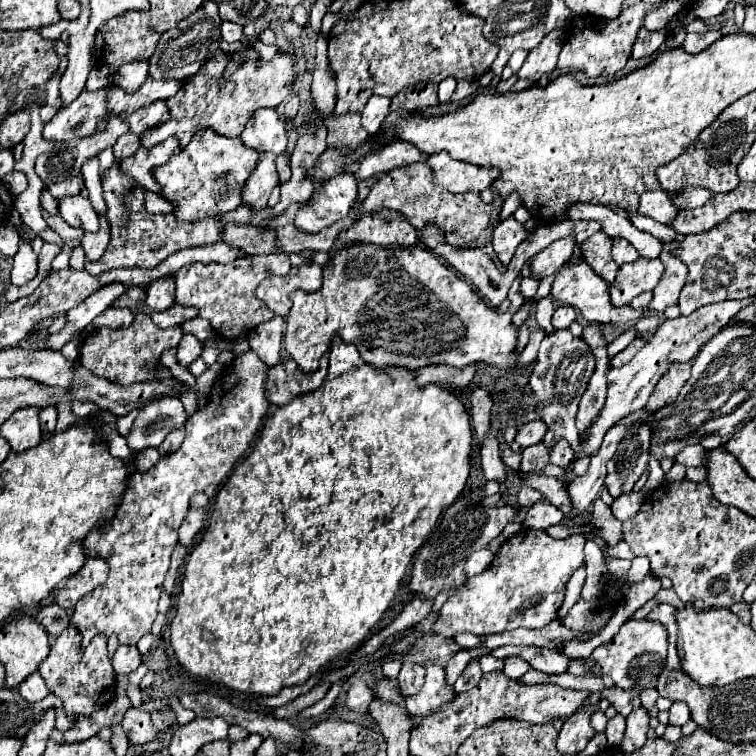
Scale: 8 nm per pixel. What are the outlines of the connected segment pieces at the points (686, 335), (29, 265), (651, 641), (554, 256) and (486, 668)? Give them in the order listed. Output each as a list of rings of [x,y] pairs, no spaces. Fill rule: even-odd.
[[[753,297],[721,301],[715,305],[705,305],[703,309],[697,309],[695,313],[691,313],[687,317],[679,315],[677,319],[667,319],[665,323],[661,323],[661,327],[649,339],[649,343],[627,365],[623,365],[619,369],[611,369],[611,373],[607,377],[607,383],[609,383],[607,401],[605,401],[599,417],[595,419],[595,425],[591,425],[591,429],[587,429],[587,437],[581,439],[581,443],[579,443],[585,457],[589,457],[589,459],[595,457],[607,429],[615,427],[619,421],[623,421],[623,417],[629,417],[631,413],[637,413],[639,409],[645,407],[647,397],[651,395],[659,377],[667,371],[669,363],[691,361],[697,355],[699,347],[703,343],[707,343],[713,335],[717,335],[735,317],[735,313],[739,313],[739,309],[743,309],[743,305],[749,305],[749,301],[753,301]]]
[[[21,223],[19,225],[19,249],[13,257],[13,269],[11,269],[11,283],[13,285],[25,285],[37,275],[37,261],[35,253],[31,249],[31,241],[25,239],[25,233],[31,233],[31,229]]]
[[[643,619],[643,621],[627,621],[621,625],[619,633],[597,647],[591,657],[601,665],[603,675],[609,675],[617,687],[621,689],[637,689],[643,691],[647,687],[655,687],[659,673],[665,669],[667,659],[667,629],[659,621]]]
[[[571,235],[565,239],[553,241],[547,249],[531,257],[531,273],[541,279],[545,275],[553,275],[555,269],[559,269],[571,257],[573,249],[575,249],[575,239]]]
[[[481,655],[479,665],[481,665],[481,671],[483,671],[483,673],[501,671],[501,669],[503,669],[503,659],[495,659],[493,655]]]

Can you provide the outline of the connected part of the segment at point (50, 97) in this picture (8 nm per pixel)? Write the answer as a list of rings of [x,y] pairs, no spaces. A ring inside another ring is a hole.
[[[55,73],[47,81],[47,105],[55,107],[55,109],[61,107],[61,99],[59,99],[59,79],[61,79],[61,75]]]

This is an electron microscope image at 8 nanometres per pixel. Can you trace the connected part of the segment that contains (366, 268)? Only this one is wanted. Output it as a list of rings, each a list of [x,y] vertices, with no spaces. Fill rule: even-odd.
[[[361,243],[343,247],[323,265],[323,287],[317,293],[293,291],[291,301],[293,307],[287,315],[283,345],[303,373],[317,371],[321,355],[337,337],[349,345],[353,343],[359,355],[371,365],[405,367],[409,371],[439,363],[453,367],[485,363],[507,369],[519,357],[519,351],[515,349],[517,331],[511,321],[513,315],[497,313],[493,307],[485,305],[467,281],[423,247],[377,247]]]

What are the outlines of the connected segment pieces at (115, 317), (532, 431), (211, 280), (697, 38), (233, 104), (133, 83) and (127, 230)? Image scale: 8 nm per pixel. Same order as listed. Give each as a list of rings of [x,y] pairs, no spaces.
[[[109,307],[99,317],[95,317],[93,325],[95,325],[95,329],[99,329],[99,327],[111,327],[111,329],[129,327],[133,323],[133,317],[135,315],[133,315],[131,309],[115,309],[115,307]]]
[[[539,419],[537,421],[529,421],[529,423],[523,423],[519,427],[519,431],[515,435],[515,441],[525,449],[529,445],[539,443],[543,439],[545,431],[547,431],[547,425],[543,425],[543,421],[539,421]]]
[[[283,253],[243,255],[235,259],[231,265],[191,263],[179,269],[179,273],[175,273],[175,283],[177,283],[175,301],[179,305],[195,305],[199,309],[199,317],[207,319],[217,335],[225,339],[235,339],[241,333],[255,329],[255,325],[261,325],[275,315],[273,311],[267,309],[267,305],[263,305],[263,301],[257,301],[255,289],[265,277],[287,275],[289,269],[291,269],[289,257]]]
[[[709,29],[705,33],[689,33],[685,37],[685,43],[683,43],[683,49],[689,51],[689,53],[699,53],[703,51],[705,47],[709,47],[711,43],[715,43],[717,39],[721,39],[723,33],[717,31],[717,29]]]
[[[217,51],[205,65],[199,69],[199,73],[185,79],[179,93],[171,99],[167,99],[167,107],[171,111],[171,119],[157,127],[149,129],[141,143],[145,147],[153,147],[159,141],[165,141],[171,135],[179,137],[181,147],[185,147],[203,127],[209,127],[217,131],[219,135],[227,137],[239,137],[245,123],[249,121],[251,113],[259,107],[277,107],[291,91],[291,79],[293,79],[293,61],[291,55],[277,53],[277,57],[271,63],[249,59],[245,65],[241,65],[229,79],[223,77],[224,69],[221,66],[227,65],[227,57],[223,51]]]
[[[133,61],[123,65],[115,75],[113,75],[113,83],[127,89],[127,91],[135,91],[149,73],[149,61]]]
[[[117,161],[109,167],[109,171],[103,179],[103,197],[107,203],[107,219],[111,223],[111,241],[109,241],[109,247],[99,261],[91,263],[85,259],[85,269],[91,275],[101,275],[103,271],[121,269],[121,267],[153,269],[165,257],[169,257],[171,253],[175,253],[179,249],[189,249],[191,245],[209,245],[209,243],[223,239],[223,231],[229,223],[259,227],[273,211],[271,207],[251,209],[251,205],[241,203],[235,211],[223,213],[219,217],[207,217],[201,223],[177,221],[171,213],[169,215],[151,215],[143,207],[143,189],[133,179],[129,179],[127,175],[123,175],[119,171]]]

